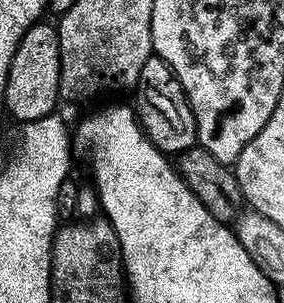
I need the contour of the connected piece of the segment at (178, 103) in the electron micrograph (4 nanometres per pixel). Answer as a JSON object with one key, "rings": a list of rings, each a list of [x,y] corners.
{"rings":[[[152,54],[141,69],[133,89],[135,118],[153,146],[164,154],[178,154],[196,147],[195,115],[189,106],[189,98],[177,78],[177,74],[159,56]]]}

